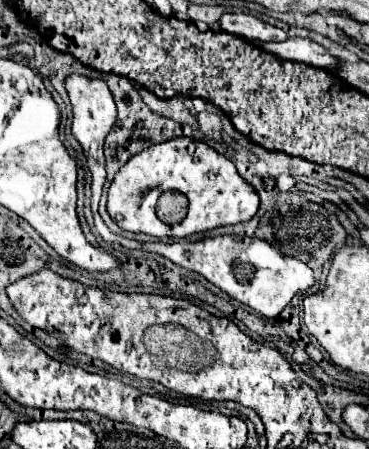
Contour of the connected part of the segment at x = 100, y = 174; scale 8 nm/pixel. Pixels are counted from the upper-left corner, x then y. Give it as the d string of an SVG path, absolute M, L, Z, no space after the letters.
M72 74L66 78L66 90L72 102L72 134L74 138L80 142L90 172L92 172L92 212L94 212L94 220L100 218L98 214L98 202L102 196L102 186L106 182L106 170L104 170L104 138L108 136L110 128L116 122L116 104L112 98L110 88L106 88L106 82L100 78L88 78L82 74Z

